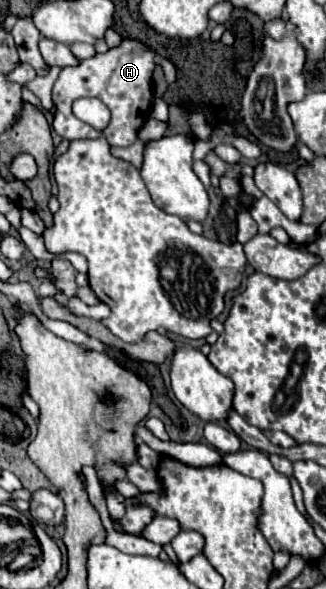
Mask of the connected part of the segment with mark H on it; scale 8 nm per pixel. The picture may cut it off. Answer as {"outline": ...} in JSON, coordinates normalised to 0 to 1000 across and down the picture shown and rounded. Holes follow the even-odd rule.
{"outline":[[[374,66],[362,80],[331,83],[325,90],[294,90],[276,100],[245,100],[227,114],[196,114],[166,141],[160,168],[166,168],[166,222],[209,236],[294,236],[325,233],[344,250],[393,250],[411,243],[423,219],[460,195],[466,175],[466,124],[472,124],[472,87],[423,66]],[[239,165],[294,165],[307,168],[344,192],[325,219],[301,222],[270,209],[245,205],[221,192],[221,175]]]}

